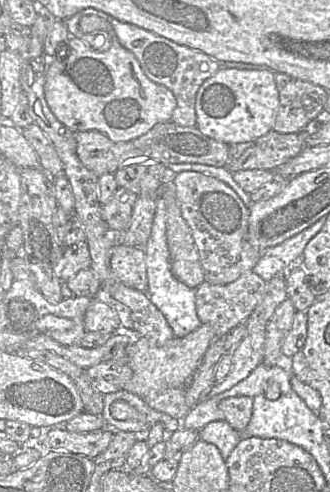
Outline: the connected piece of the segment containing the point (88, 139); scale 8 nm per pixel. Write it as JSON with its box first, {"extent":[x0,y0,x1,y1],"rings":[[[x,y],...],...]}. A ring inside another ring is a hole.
{"extent":[75,120,229,176],"rings":[[[172,120],[158,123],[148,132],[130,141],[115,143],[98,131],[75,132],[77,155],[82,164],[96,176],[114,174],[126,163],[147,160],[165,165],[196,163],[214,167],[225,167],[229,145],[204,135],[197,126],[186,127]]]}

